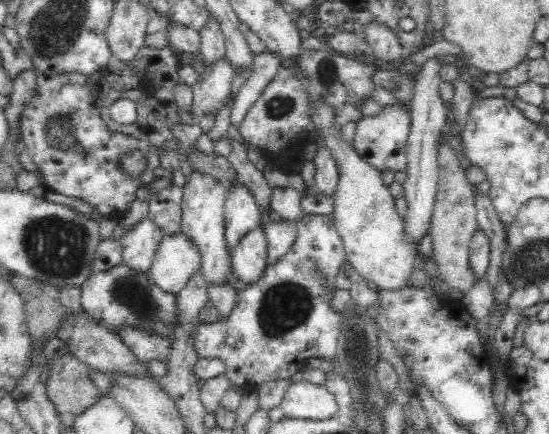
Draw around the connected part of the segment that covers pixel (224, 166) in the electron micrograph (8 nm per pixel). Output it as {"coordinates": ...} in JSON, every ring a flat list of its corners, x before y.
{"coordinates":[[192,147,190,162,192,162,193,168,214,176,227,190,230,190,230,187,239,181,237,171,227,157,216,153,215,156,208,156,208,154,202,154]]}

